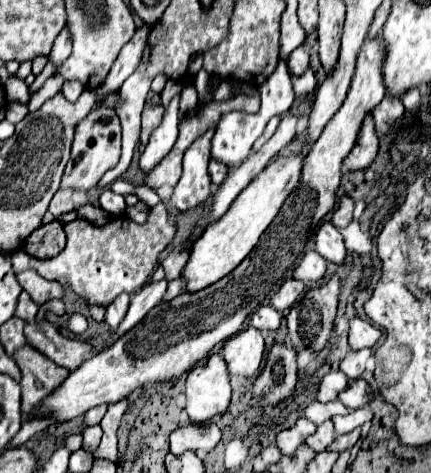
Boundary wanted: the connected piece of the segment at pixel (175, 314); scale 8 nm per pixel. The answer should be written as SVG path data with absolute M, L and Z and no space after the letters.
M367 40L359 52L357 70L343 106L329 120L321 138L311 146L309 158L305 158L301 186L297 186L297 190L293 190L293 194L285 200L281 214L277 214L273 224L265 230L255 250L219 282L197 292L185 292L171 302L161 302L161 306L149 310L149 314L133 326L133 330L125 332L115 344L91 356L75 372L71 372L61 388L43 402L43 414L53 414L57 422L71 420L99 404L119 402L135 390L141 390L145 384L177 380L181 374L205 360L213 346L223 344L227 338L243 330L243 324L253 310L257 310L263 300L281 286L285 274L297 266L309 238L315 234L323 218L335 210L343 160L353 150L365 116L371 114L377 102L385 96L385 84L381 82L381 58L381 40Z

